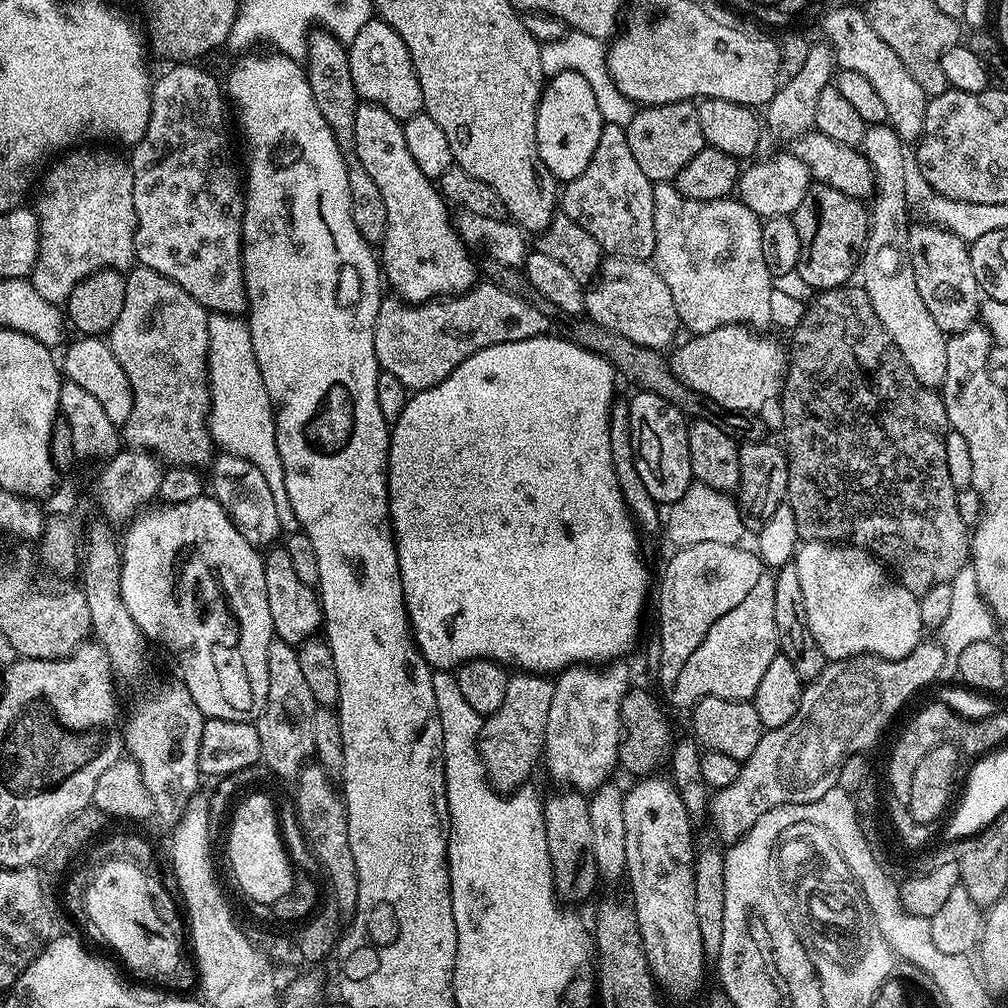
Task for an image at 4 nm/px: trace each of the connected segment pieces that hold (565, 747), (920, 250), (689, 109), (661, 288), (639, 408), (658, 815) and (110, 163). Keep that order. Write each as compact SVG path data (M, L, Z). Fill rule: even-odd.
M612 662L607 666L573 666L564 669L555 677L556 689L554 690L554 698L550 698L550 714L546 714L546 734L544 735L544 755L542 757L543 767L548 767L548 772L556 780L561 780L561 785L567 786L569 789L591 794L597 788L601 788L603 784L609 783L613 779L612 771L617 771L618 761L620 759L620 741L622 739L622 725L620 723L620 707L622 706L622 698L627 694L630 681L628 681L628 668L624 662Z
M929 222L921 223L907 229L908 243L906 245L910 254L910 262L914 266L914 279L918 281L918 294L922 294L922 302L926 310L930 310L934 322L938 322L943 332L946 334L961 332L977 323L982 299L980 287L974 278L974 266L970 266L969 245L948 229L940 228Z
M691 100L641 107L626 126L626 142L630 142L630 151L634 153L634 159L638 161L642 174L646 174L646 178L653 182L675 181L678 170L682 170L682 166L686 166L686 162L690 162L690 158L694 158L694 154L698 154L706 146L702 125L698 122L698 110Z
M608 256L600 265L599 276L584 293L584 311L589 320L606 330L659 350L667 349L677 339L676 331L682 328L666 282L662 282L655 267L646 260Z
M637 391L634 396L636 397L628 400L628 404L637 470L650 497L660 506L670 506L678 498L682 498L682 494L686 494L686 490L694 482L688 445L689 421L671 402L658 394Z
M653 774L637 779L632 789L624 792L622 818L626 818L626 881L632 887L630 903L636 911L638 930L642 934L642 947L652 978L670 995L688 1000L700 988L704 980L706 961L703 956L701 931L698 928L695 906L695 858L692 835L694 829L682 804L682 798L671 779Z
M72 150L67 154L61 155L55 161L56 165L43 173L42 179L39 181L40 193L36 196L36 204L34 203L34 211L40 220L40 245L38 246L38 258L36 265L32 268L30 282L34 286L34 290L38 290L38 294L47 304L63 305L67 301L70 290L74 290L74 286L78 286L78 282L82 282L82 278L86 278L90 273L97 272L103 268L114 268L117 270L128 270L133 267L136 260L136 251L134 250L134 230L136 229L136 211L134 210L134 174L132 173L132 165L127 159L124 160L116 152L76 152L80 150Z

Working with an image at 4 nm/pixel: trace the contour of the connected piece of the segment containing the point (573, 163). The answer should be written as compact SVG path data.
M563 72L545 83L536 115L538 154L542 154L546 170L554 174L557 182L578 178L578 174L590 166L590 158L594 158L594 149L598 146L598 138L602 138L604 125L594 90L590 90L590 82L586 82L582 74Z

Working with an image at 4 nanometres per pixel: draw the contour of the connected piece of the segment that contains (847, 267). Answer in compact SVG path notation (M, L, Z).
M816 182L806 190L798 210L791 215L794 230L798 230L800 261L796 264L798 274L806 286L814 290L842 288L853 279L860 263L870 231L870 212L861 201L842 194L830 186Z

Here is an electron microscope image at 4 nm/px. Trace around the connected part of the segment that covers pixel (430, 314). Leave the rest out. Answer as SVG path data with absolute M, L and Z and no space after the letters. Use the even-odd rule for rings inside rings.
M491 282L477 283L475 286L469 288L468 291L461 292L458 296L429 300L426 304L410 304L399 298L391 299L392 300L384 298L380 301L380 313L376 319L376 325L374 326L374 354L378 358L381 369L390 374L394 374L394 378L398 378L398 382L402 382L402 386L411 390L413 393L418 393L427 388L438 386L454 371L454 369L456 369L456 367L458 367L459 364L466 362L466 358L470 358L478 350L486 350L486 346L498 346L502 342L518 342L526 338L542 336L549 331L548 326L550 326L550 320L546 314L542 314L537 307L532 306L530 302L524 301L522 298L518 298L512 293L508 293L506 289L502 289Z

